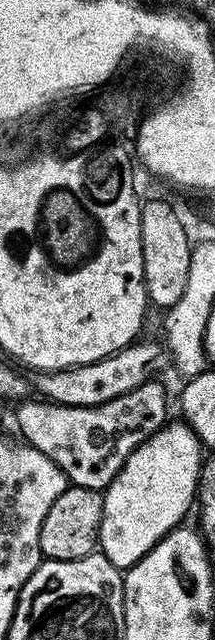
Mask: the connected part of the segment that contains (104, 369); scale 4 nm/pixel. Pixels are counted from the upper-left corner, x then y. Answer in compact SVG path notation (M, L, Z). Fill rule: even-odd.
M137 340L127 345L125 349L119 349L117 353L112 353L109 357L104 357L89 365L76 365L73 369L37 372L34 377L35 392L41 398L66 407L94 407L102 403L110 403L110 399L118 399L118 395L126 395L142 383L153 380L159 374L156 372L164 364L166 366L169 364L169 354L159 340L158 342L144 340Z

